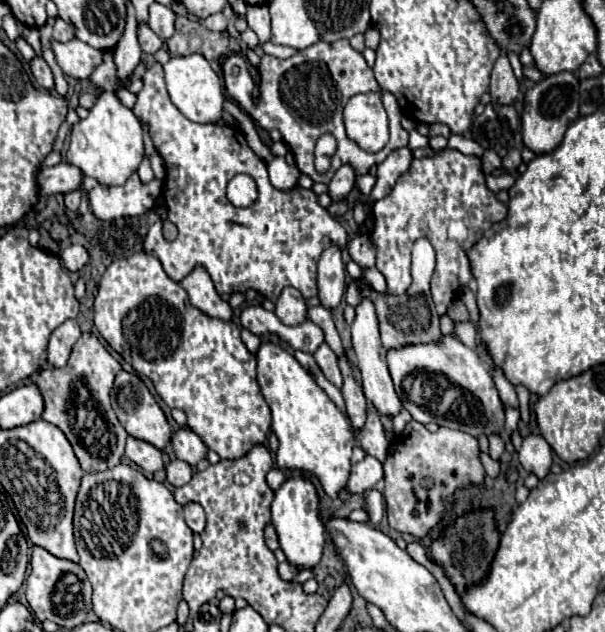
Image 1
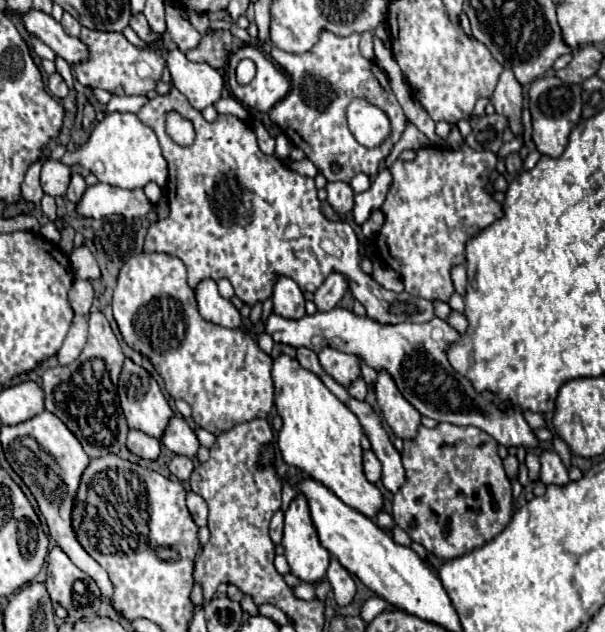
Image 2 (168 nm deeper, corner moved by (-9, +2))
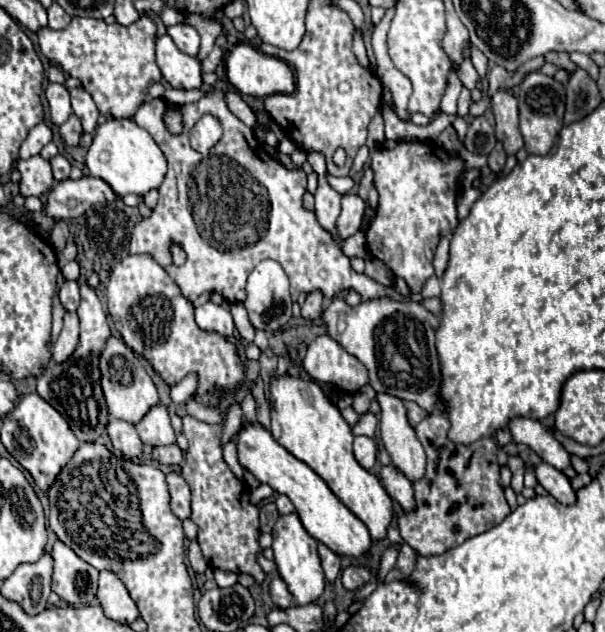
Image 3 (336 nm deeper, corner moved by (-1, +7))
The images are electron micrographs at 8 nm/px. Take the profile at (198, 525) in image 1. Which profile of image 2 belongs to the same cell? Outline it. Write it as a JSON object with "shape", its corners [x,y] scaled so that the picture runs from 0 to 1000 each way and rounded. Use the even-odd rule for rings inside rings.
{"shape":[[[311,777],[311,780],[307,780],[307,799],[311,799],[311,809],[314,809],[321,828],[324,828],[327,834],[337,834],[340,824],[344,824],[344,799],[337,796],[337,790],[334,790],[331,783]]]}

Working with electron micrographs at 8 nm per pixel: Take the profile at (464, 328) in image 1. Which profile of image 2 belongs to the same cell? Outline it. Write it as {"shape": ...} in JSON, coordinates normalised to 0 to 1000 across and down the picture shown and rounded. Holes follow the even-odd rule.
{"shape":[[[744,492],[744,498],[740,498],[740,505],[737,505],[757,527],[767,527],[770,524],[770,517],[774,517],[774,508],[770,508],[770,502],[764,498],[764,495],[757,495],[757,492]]]}

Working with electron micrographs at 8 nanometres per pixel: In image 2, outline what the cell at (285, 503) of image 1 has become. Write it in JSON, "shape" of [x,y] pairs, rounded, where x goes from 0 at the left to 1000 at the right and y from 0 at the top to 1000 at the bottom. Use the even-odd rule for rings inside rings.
{"shape":[[[493,780],[493,786],[479,796],[473,815],[473,831],[469,831],[469,850],[466,850],[466,866],[469,866],[469,881],[479,894],[479,903],[502,922],[526,922],[539,913],[539,900],[542,900],[542,888],[545,888],[545,875],[529,862],[522,837],[516,831],[512,821],[512,809],[509,809],[509,796],[506,786],[499,780]]]}

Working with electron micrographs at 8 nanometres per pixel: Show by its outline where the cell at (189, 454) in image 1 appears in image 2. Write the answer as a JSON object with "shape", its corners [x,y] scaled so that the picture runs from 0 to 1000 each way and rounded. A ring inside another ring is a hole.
{"shape":[[[284,657],[278,666],[278,676],[271,679],[264,698],[271,701],[274,710],[281,710],[291,720],[307,720],[314,726],[324,723],[324,714],[331,707],[321,682],[311,676],[311,669],[301,660]]]}

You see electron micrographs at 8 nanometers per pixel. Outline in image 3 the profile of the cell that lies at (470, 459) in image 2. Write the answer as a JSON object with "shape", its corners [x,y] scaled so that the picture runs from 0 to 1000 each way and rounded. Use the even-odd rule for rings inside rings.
{"shape":[[[731,652],[707,655],[688,674],[688,690],[707,722],[704,747],[681,763],[688,804],[681,810],[668,807],[655,820],[668,858],[698,880],[734,877],[737,870],[760,864],[770,851],[826,829],[843,813],[826,766],[826,737],[820,728],[823,706],[817,693],[793,693],[767,706],[740,696],[740,680],[744,665]]]}

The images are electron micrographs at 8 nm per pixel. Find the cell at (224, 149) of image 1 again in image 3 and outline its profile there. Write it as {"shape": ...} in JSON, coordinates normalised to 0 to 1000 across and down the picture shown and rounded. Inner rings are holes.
{"shape":[[[354,139],[334,158],[298,168],[301,184],[304,184],[304,206],[298,215],[284,215],[274,206],[271,190],[268,190],[271,171],[274,171],[274,161],[268,155],[241,155],[221,180],[221,193],[228,199],[235,199],[255,218],[255,225],[264,231],[264,237],[271,241],[271,247],[278,253],[278,272],[274,272],[268,294],[261,297],[264,313],[261,313],[258,329],[251,332],[251,339],[245,345],[228,351],[218,367],[215,402],[251,402],[258,408],[258,415],[264,415],[278,427],[284,443],[298,453],[301,465],[314,478],[321,478],[334,462],[347,462],[347,459],[364,462],[383,481],[403,478],[407,475],[407,459],[403,459],[407,440],[420,427],[420,421],[436,408],[450,408],[469,424],[469,430],[479,440],[479,462],[483,462],[486,475],[493,472],[496,462],[509,465],[526,456],[542,472],[552,472],[562,459],[588,459],[598,468],[598,478],[621,475],[621,472],[645,472],[651,478],[678,478],[674,468],[658,465],[648,453],[625,449],[621,443],[608,440],[605,434],[592,434],[582,427],[579,408],[565,399],[565,389],[559,386],[559,380],[526,354],[519,335],[509,335],[499,326],[499,310],[506,307],[502,269],[476,269],[460,253],[443,247],[440,237],[423,222],[417,203],[410,203],[403,193],[397,193],[377,174],[367,142]],[[340,180],[350,180],[354,187],[360,187],[370,212],[367,212],[364,225],[357,231],[350,231],[347,244],[337,247],[314,231],[314,203],[327,193],[327,187],[334,187]],[[288,386],[294,386],[307,399],[307,415],[301,421],[284,418],[281,392]]]}

